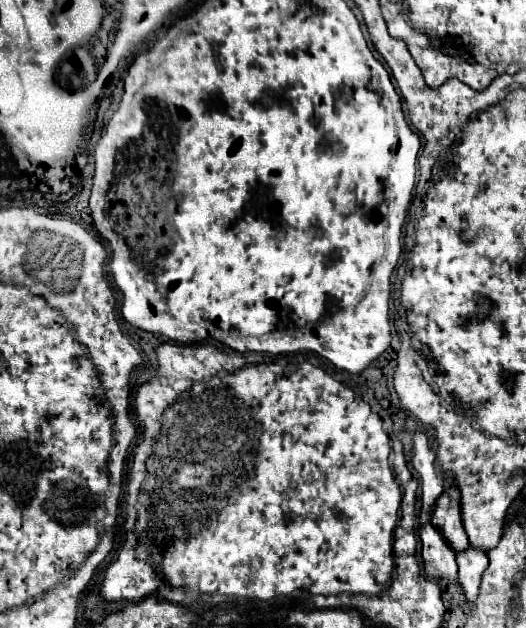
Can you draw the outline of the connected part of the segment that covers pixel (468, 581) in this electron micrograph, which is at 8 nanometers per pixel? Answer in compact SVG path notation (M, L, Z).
M468 547L468 551L460 551L456 555L458 561L458 581L462 585L464 597L468 603L474 603L480 591L480 577L488 567L488 555L480 549Z

